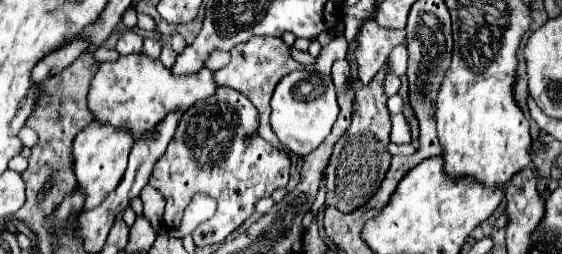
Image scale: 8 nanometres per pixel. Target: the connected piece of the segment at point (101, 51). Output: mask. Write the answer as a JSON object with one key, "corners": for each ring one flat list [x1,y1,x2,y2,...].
{"corners":[[99,47,94,51,94,58,102,63,102,62,112,62,118,59,119,54,114,49,107,49,105,47]]}

